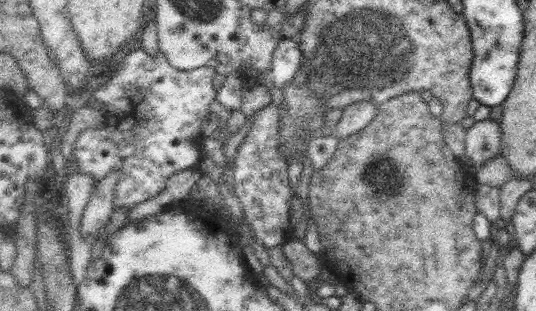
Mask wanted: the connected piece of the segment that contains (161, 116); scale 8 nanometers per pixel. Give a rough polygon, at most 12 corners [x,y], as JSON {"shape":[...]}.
{"shape":[[123,53],[61,176],[119,170],[113,210],[204,158],[210,67]]}

